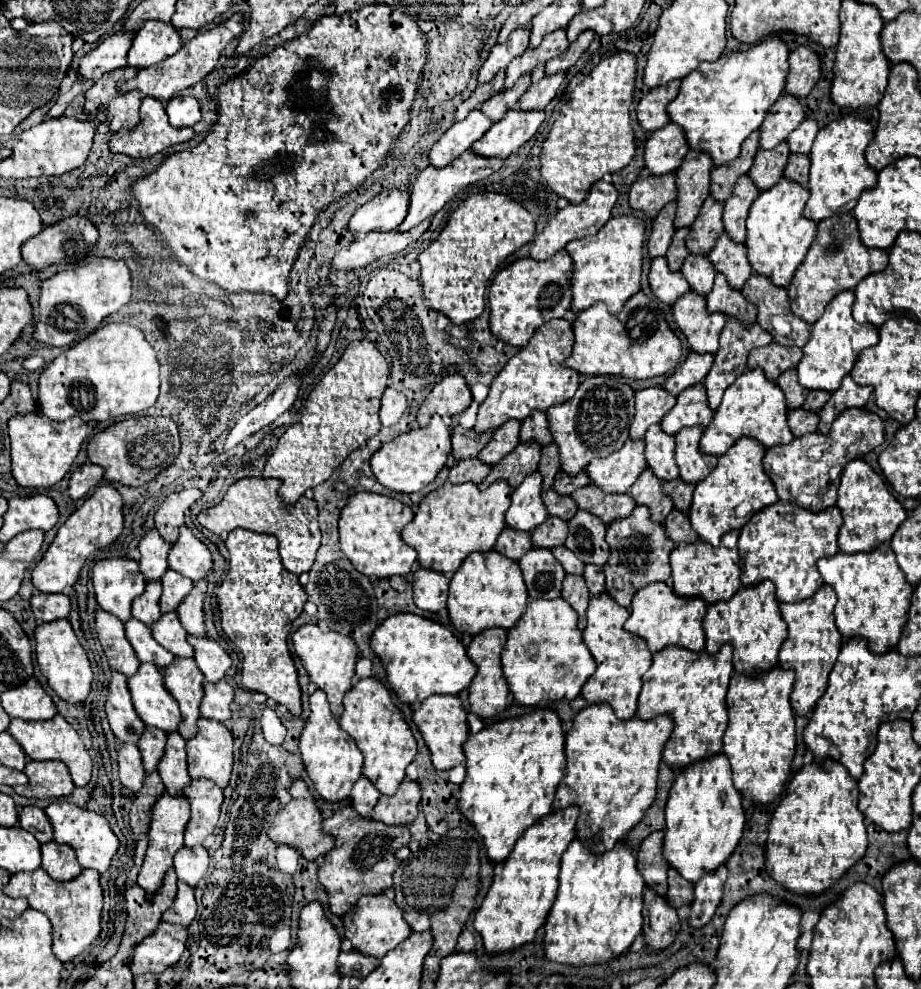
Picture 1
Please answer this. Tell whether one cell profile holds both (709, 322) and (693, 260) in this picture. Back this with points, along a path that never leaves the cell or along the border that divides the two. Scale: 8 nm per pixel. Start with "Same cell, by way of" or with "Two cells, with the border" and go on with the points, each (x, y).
Two cells, with the border (691, 290), (694, 290), (697, 294), (702, 294), (704, 297), (706, 297)

